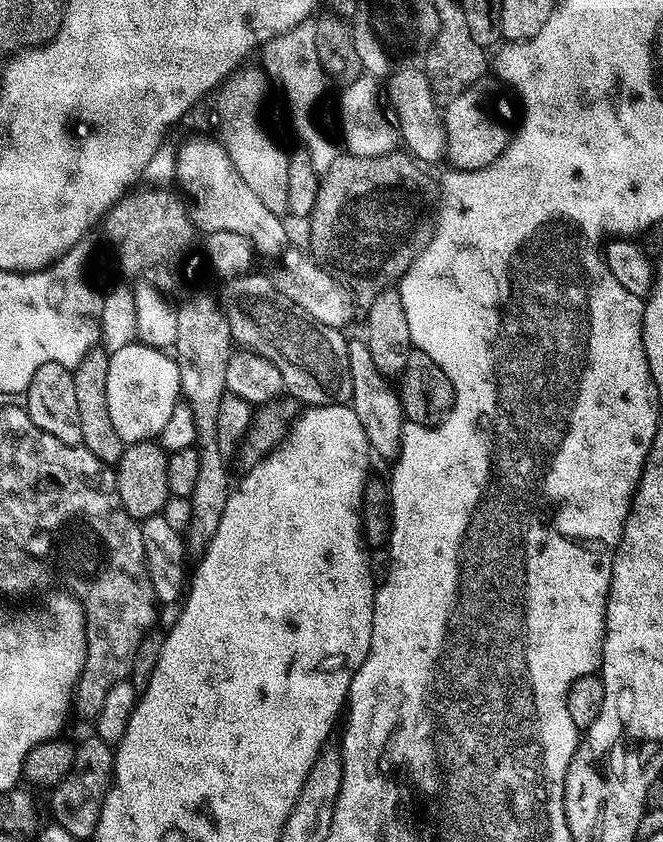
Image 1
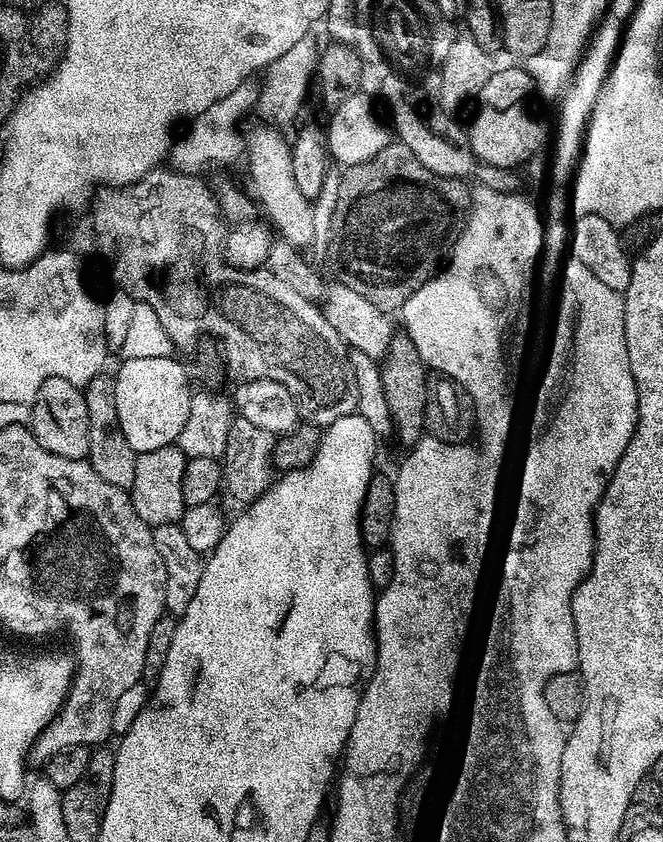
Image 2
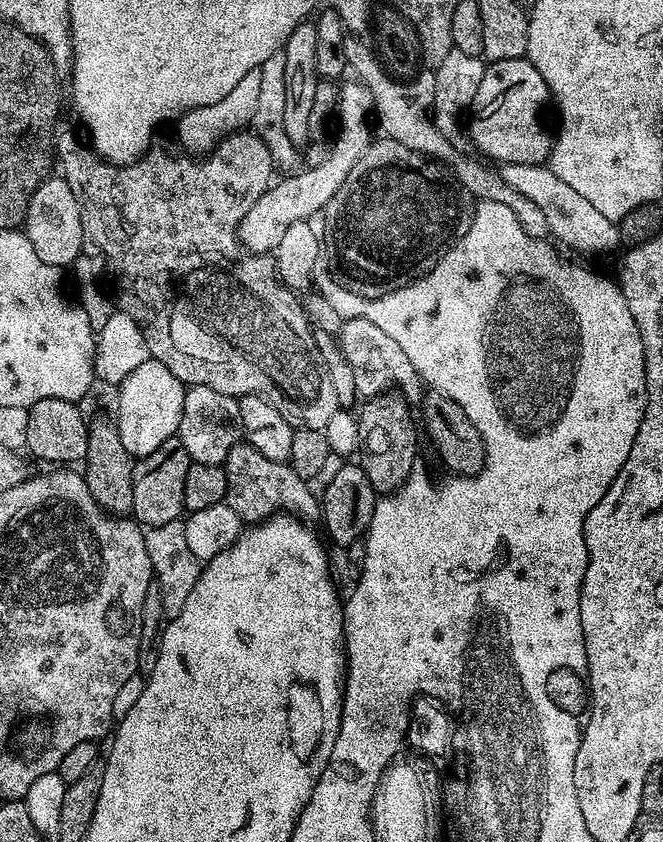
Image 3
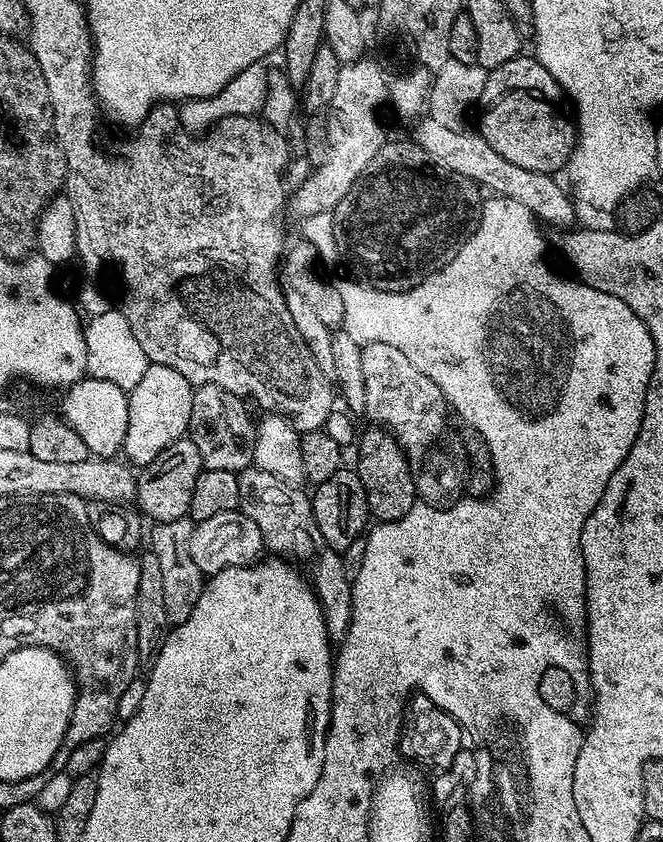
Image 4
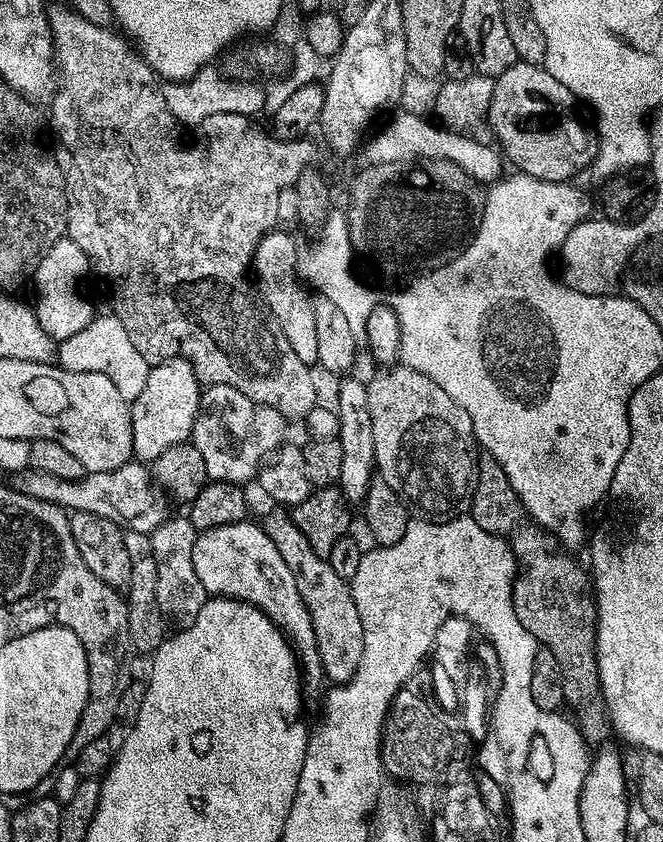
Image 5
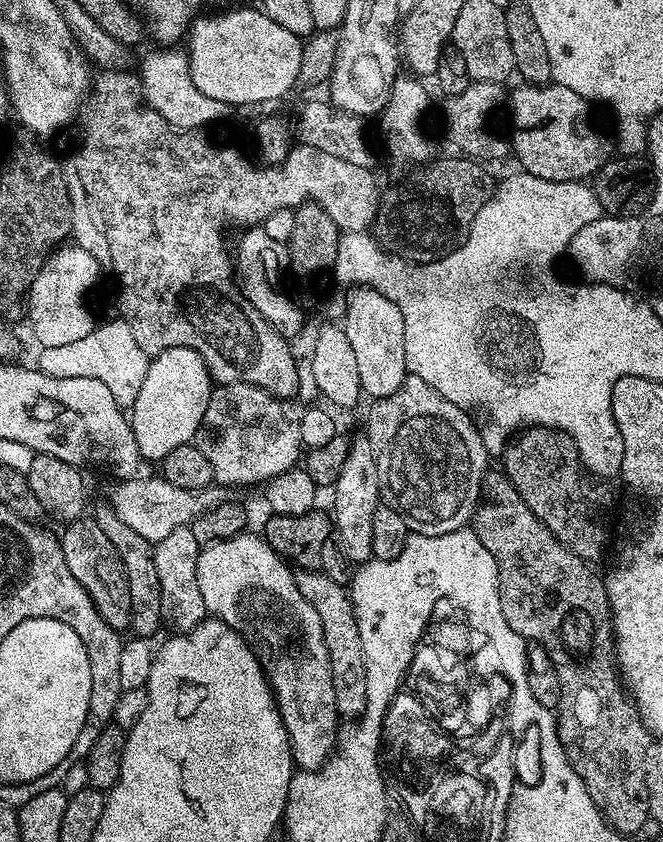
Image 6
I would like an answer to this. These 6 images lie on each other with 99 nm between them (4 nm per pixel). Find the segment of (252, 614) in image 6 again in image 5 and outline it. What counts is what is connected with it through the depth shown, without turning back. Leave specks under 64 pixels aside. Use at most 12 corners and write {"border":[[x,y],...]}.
{"border":[[259,523],[194,542],[212,596],[262,609],[288,637],[307,687],[325,674],[310,614]]}

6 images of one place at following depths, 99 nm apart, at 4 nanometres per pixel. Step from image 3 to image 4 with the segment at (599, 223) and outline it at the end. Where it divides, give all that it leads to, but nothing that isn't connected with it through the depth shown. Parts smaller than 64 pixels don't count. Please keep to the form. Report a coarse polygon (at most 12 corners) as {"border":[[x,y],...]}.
{"border":[[421,119],[415,144],[439,168],[522,202],[537,221],[575,225],[555,175],[494,154],[479,131]]}

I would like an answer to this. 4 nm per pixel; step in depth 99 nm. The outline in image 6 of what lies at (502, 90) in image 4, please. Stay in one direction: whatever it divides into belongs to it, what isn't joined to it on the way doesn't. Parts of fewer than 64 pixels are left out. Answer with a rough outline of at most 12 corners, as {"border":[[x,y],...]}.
{"border":[[557,84],[507,97],[510,152],[550,182],[613,159],[593,105]]}

